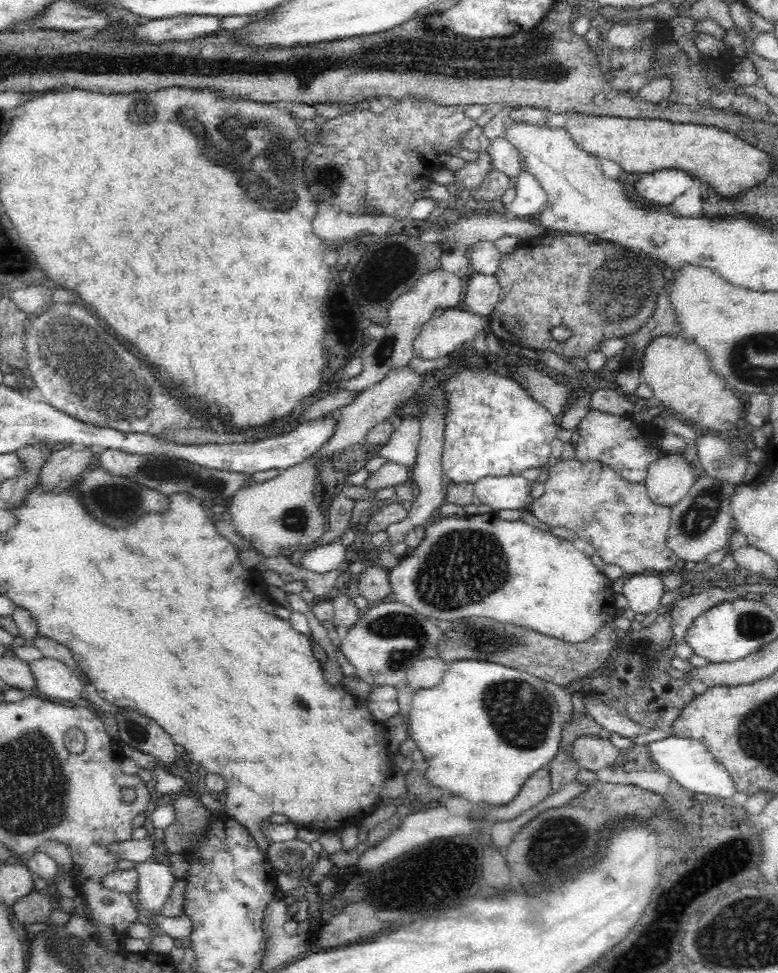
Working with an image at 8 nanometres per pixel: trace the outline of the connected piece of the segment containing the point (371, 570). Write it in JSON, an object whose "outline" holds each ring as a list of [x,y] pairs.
{"outline":[[[378,564],[365,567],[360,572],[357,582],[359,594],[368,601],[370,606],[382,602],[392,593],[386,568]]]}

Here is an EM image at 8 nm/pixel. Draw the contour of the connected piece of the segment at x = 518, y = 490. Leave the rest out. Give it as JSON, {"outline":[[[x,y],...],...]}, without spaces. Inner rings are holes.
{"outline":[[[521,474],[508,476],[485,476],[474,484],[477,504],[487,504],[492,511],[523,510],[529,503],[529,485]]]}

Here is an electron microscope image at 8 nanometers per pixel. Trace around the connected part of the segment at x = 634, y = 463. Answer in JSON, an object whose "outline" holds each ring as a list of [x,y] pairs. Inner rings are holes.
{"outline":[[[592,408],[577,425],[579,438],[574,448],[575,459],[582,463],[600,461],[614,469],[624,480],[645,484],[648,466],[664,453],[654,448],[653,442],[657,438],[657,433],[650,427],[636,424],[632,416],[632,413],[616,416]]]}

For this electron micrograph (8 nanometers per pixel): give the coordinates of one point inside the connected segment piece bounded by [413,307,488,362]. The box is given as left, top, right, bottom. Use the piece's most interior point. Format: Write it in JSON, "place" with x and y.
{"place":[448,329]}

